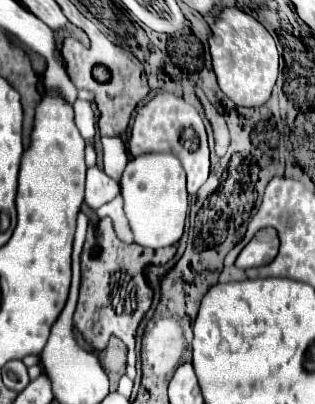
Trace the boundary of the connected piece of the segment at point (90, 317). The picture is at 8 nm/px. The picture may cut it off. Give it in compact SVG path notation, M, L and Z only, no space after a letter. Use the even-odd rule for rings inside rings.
M105 217L100 219L100 240L96 240L94 236L94 226L88 228L86 234L86 242L84 242L84 250L82 250L82 286L80 286L80 300L78 300L78 308L74 312L74 326L82 332L84 340L88 344L92 344L94 350L104 350L108 346L108 338L110 336L118 336L126 348L128 348L128 360L126 360L126 374L130 380L134 380L136 376L136 354L134 354L134 334L136 328L142 320L142 316L148 312L150 304L152 304L152 288L144 276L144 268L150 264L164 264L174 256L174 250L148 250L142 248L138 244L126 244L122 240L118 240L118 236L114 234L112 228L112 220ZM94 244L100 244L100 252L94 254ZM116 250L122 250L122 260L116 260L118 254ZM166 252L166 254L164 254ZM114 274L130 274L130 296L128 296L128 308L124 306L122 312L118 312L112 306L112 278Z

